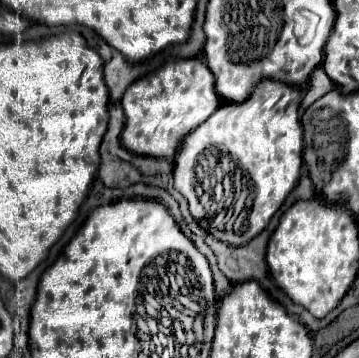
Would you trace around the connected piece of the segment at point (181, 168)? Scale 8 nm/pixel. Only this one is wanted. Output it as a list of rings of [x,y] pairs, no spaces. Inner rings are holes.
[[[266,78],[258,82],[246,102],[222,104],[206,122],[182,140],[174,162],[174,188],[188,200],[194,220],[198,220],[200,226],[216,240],[230,246],[248,244],[268,226],[272,214],[298,184],[302,170],[302,124],[298,116],[300,102],[302,92],[298,88]],[[206,150],[222,150],[222,154],[230,154],[230,158],[234,158],[234,166],[238,166],[238,170],[246,170],[246,178],[250,178],[250,186],[254,186],[250,210],[246,210],[246,218],[242,218],[242,226],[238,226],[238,230],[226,230],[226,226],[218,230],[222,214],[214,214],[210,206],[202,206],[202,198],[198,198],[198,190],[194,190],[194,186],[198,186],[198,158],[202,158]]]

